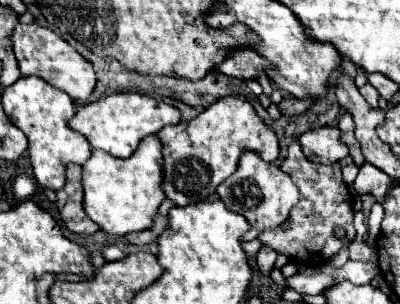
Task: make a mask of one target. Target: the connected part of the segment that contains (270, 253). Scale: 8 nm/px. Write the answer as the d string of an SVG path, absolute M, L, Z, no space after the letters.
M262 246L260 252L258 252L258 258L256 258L256 264L258 264L258 270L262 274L268 274L272 268L274 268L274 262L278 258L278 252L274 248L268 248L268 246Z

